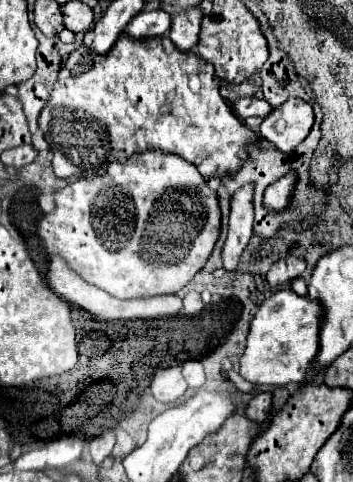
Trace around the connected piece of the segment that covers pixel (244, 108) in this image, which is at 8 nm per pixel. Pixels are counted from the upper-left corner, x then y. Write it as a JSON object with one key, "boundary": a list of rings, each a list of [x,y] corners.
{"boundary":[[[242,97],[234,103],[230,103],[230,109],[238,115],[238,119],[246,119],[246,117],[252,117],[252,115],[266,117],[272,111],[268,101],[262,101],[262,99],[256,99],[256,97]]]}

